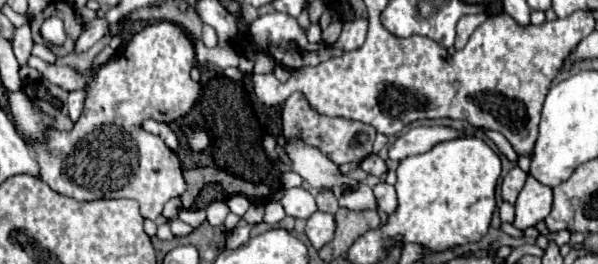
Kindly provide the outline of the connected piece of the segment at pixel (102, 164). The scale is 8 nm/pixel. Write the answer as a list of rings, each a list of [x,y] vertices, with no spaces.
[[[160,21],[144,27],[136,33],[124,49],[124,55],[110,59],[96,73],[74,73],[74,69],[64,65],[48,65],[38,57],[30,57],[28,65],[38,69],[48,81],[58,83],[60,87],[72,91],[80,85],[88,83],[88,97],[82,111],[82,117],[74,123],[72,131],[52,131],[56,133],[46,141],[46,145],[38,145],[32,149],[40,167],[40,179],[44,179],[54,191],[78,199],[78,201],[94,201],[94,199],[136,199],[140,203],[140,213],[144,219],[156,221],[162,213],[162,207],[172,197],[180,197],[186,189],[182,179],[182,169],[176,153],[164,145],[160,137],[152,137],[142,129],[144,119],[156,121],[176,121],[184,117],[198,99],[200,85],[190,79],[190,69],[194,67],[194,43],[188,39],[188,33],[168,21]]]

